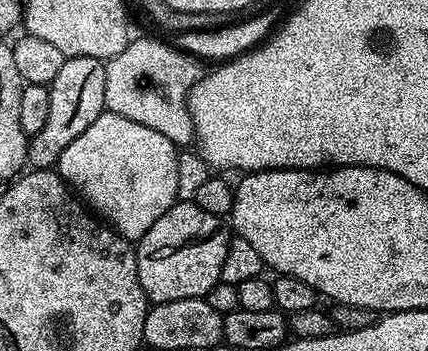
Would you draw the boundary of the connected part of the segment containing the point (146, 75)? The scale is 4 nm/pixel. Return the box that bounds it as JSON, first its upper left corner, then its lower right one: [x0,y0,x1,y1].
[105,37,201,148]

